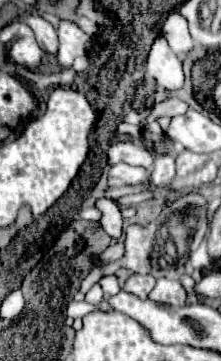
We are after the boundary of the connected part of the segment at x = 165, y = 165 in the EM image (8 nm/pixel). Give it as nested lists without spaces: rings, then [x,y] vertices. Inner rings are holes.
[[[174,154],[158,156],[152,170],[152,182],[156,186],[168,186],[168,182],[174,178]]]

